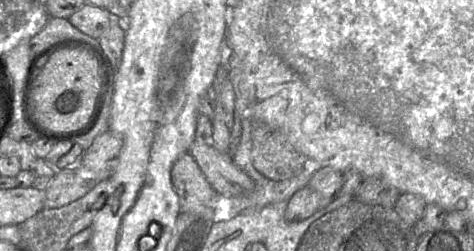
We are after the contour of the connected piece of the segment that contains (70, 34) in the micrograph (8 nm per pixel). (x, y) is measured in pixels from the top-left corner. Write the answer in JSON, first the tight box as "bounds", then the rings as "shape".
{"bounds":[29,17,114,89],"shape":[[[50,17],[45,27],[29,40],[33,54],[41,54],[60,47],[77,44],[86,45],[103,56],[107,63],[111,76],[111,85],[114,89],[114,74],[107,56],[100,47],[99,40],[82,33],[68,19]]]}

